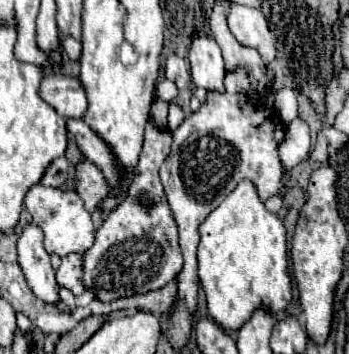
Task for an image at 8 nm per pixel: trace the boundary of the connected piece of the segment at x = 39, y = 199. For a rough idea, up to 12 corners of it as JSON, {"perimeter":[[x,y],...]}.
{"perimeter":[[34,185],[26,211],[44,249],[86,253],[94,225],[74,189]]}

